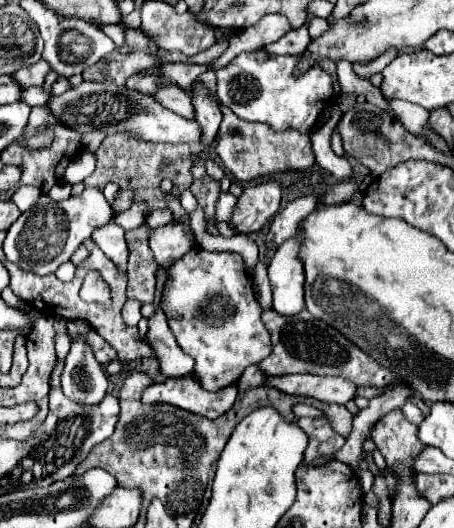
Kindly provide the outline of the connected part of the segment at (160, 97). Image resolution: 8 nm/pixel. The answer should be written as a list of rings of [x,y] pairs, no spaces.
[[[160,82],[158,92],[154,94],[154,100],[164,104],[164,108],[170,108],[172,112],[184,116],[184,118],[194,118],[194,108],[192,108],[192,98],[188,92],[178,88],[172,82]]]

